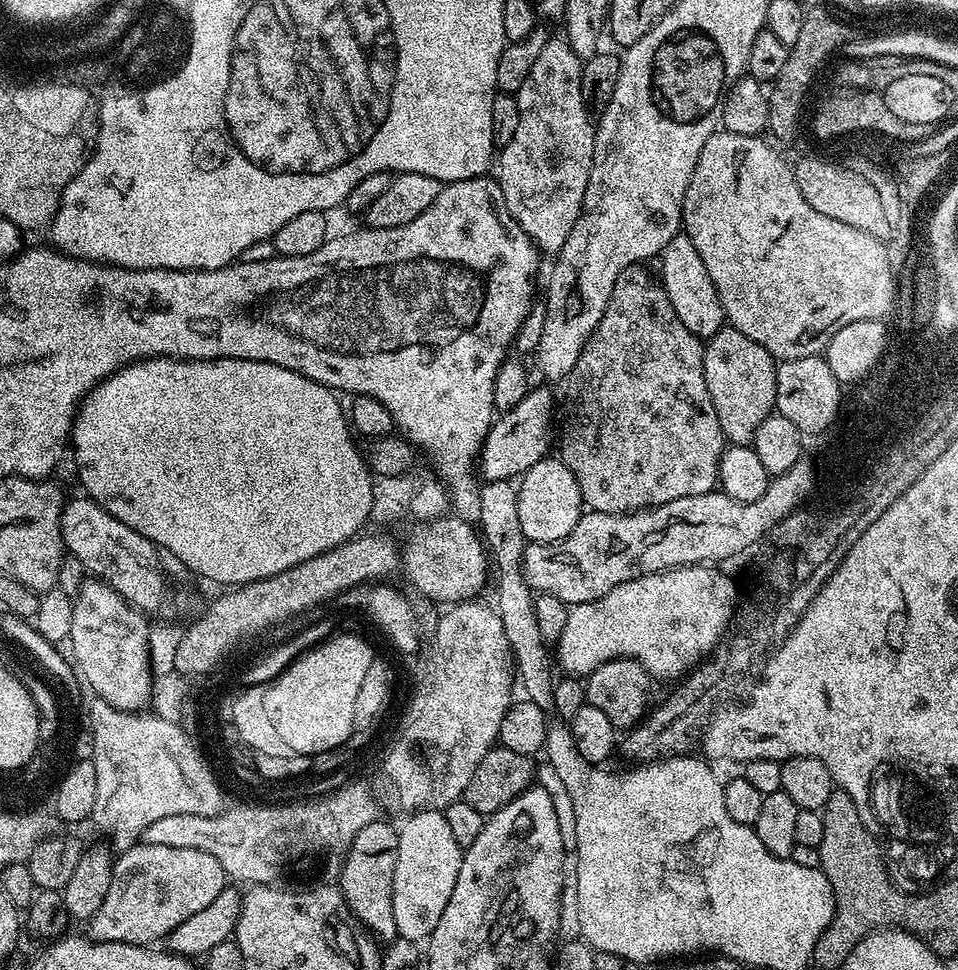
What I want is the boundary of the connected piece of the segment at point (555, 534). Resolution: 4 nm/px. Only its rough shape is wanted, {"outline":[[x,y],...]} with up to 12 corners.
{"outline":[[559,458],[519,477],[528,542],[558,542],[580,521],[578,482]]}

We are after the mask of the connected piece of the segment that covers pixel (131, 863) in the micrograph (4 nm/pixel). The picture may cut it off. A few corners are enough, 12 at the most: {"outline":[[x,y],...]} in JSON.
{"outline":[[216,854],[115,857],[87,935],[155,945],[225,886]]}

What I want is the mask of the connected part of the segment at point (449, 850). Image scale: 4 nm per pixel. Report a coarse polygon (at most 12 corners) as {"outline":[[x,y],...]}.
{"outline":[[443,811],[398,831],[394,926],[432,935],[458,882],[462,849]]}

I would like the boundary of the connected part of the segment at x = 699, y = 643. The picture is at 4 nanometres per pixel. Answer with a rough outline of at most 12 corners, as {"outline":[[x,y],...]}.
{"outline":[[641,574],[571,605],[572,678],[608,660],[676,675],[728,618],[727,575]]}

